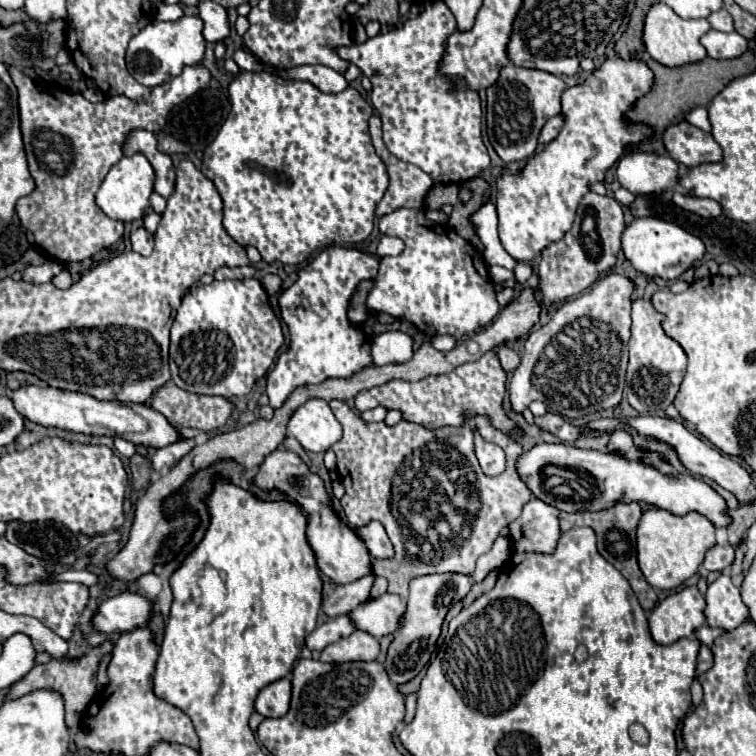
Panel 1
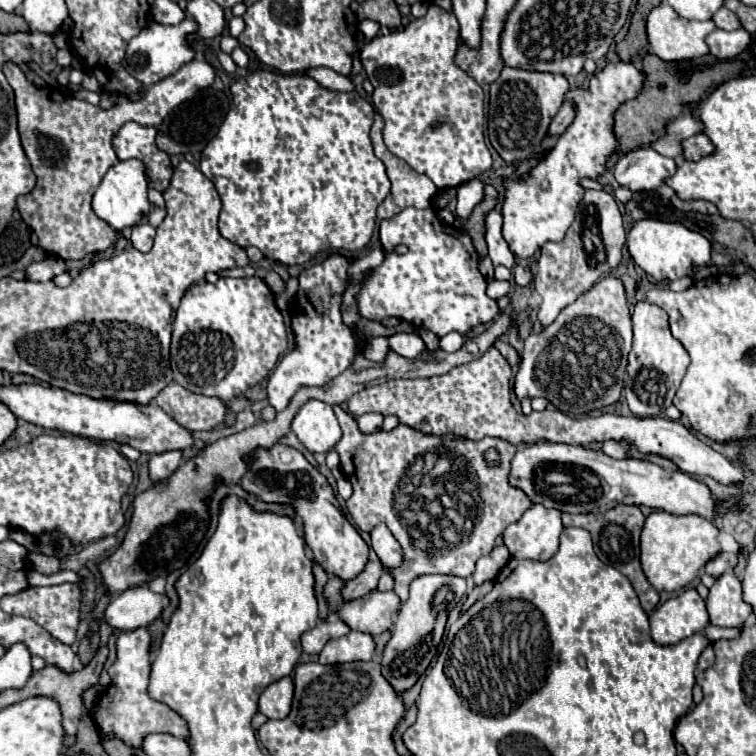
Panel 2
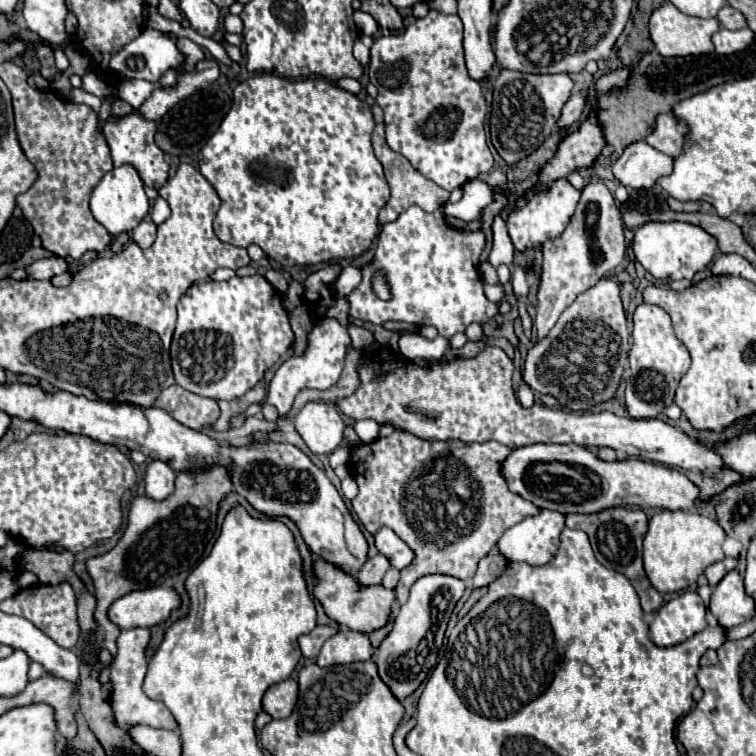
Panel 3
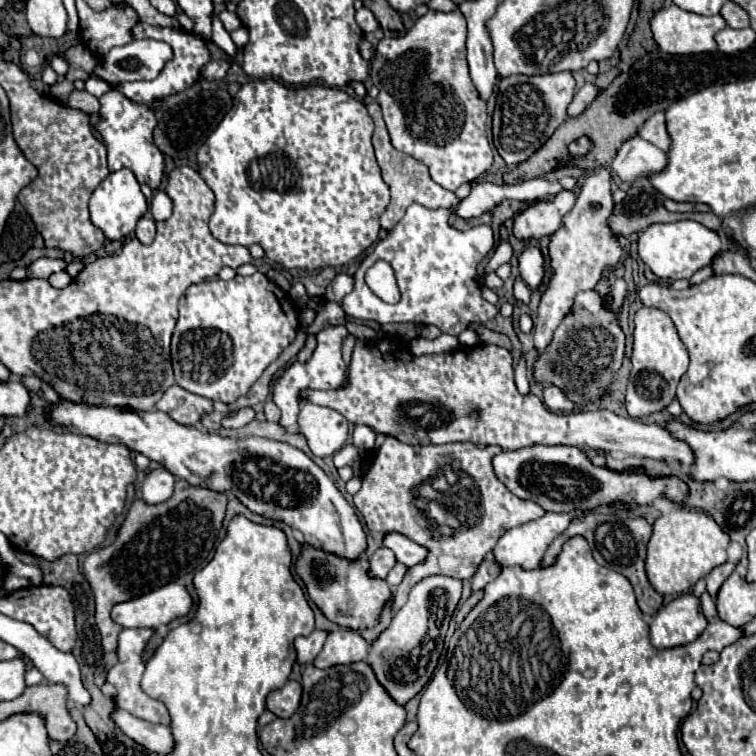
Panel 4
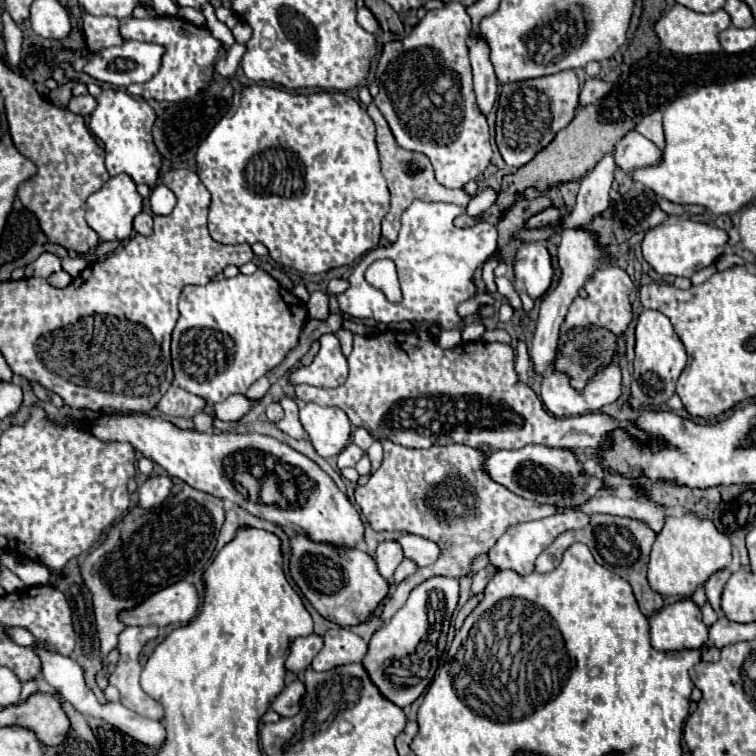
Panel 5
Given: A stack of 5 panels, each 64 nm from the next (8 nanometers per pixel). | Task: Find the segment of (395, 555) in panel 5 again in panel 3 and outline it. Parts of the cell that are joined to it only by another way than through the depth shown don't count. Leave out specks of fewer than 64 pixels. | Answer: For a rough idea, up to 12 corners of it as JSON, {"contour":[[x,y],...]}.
{"contour":[[382,554],[368,558],[356,574],[360,586],[376,586],[388,568]]}

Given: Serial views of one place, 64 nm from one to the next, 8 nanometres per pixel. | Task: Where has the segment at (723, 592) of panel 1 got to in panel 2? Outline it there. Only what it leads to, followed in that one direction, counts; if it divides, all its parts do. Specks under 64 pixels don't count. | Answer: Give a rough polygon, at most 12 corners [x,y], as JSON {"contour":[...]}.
{"contour":[[724,572],[706,598],[710,624],[738,628],[752,608]]}

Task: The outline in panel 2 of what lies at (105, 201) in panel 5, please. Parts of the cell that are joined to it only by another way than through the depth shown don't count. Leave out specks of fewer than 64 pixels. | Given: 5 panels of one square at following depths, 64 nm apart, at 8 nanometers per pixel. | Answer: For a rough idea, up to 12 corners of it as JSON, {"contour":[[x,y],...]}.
{"contour":[[142,160],[112,166],[92,208],[114,230],[148,210]]}

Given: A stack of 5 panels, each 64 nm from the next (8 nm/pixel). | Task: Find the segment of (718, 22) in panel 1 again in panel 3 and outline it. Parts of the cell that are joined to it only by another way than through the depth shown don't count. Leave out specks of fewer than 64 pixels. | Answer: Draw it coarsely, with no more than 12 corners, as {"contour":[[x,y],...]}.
{"contour":[[720,8],[716,20],[722,28],[740,30],[746,26],[742,12]]}

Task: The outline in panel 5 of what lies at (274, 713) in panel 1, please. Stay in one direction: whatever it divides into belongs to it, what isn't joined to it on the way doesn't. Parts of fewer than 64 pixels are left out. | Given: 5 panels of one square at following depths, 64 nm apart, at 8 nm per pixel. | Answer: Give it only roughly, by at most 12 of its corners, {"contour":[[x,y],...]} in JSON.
{"contour":[[294,680],[274,698],[270,708],[280,716],[300,710],[304,684]]}

